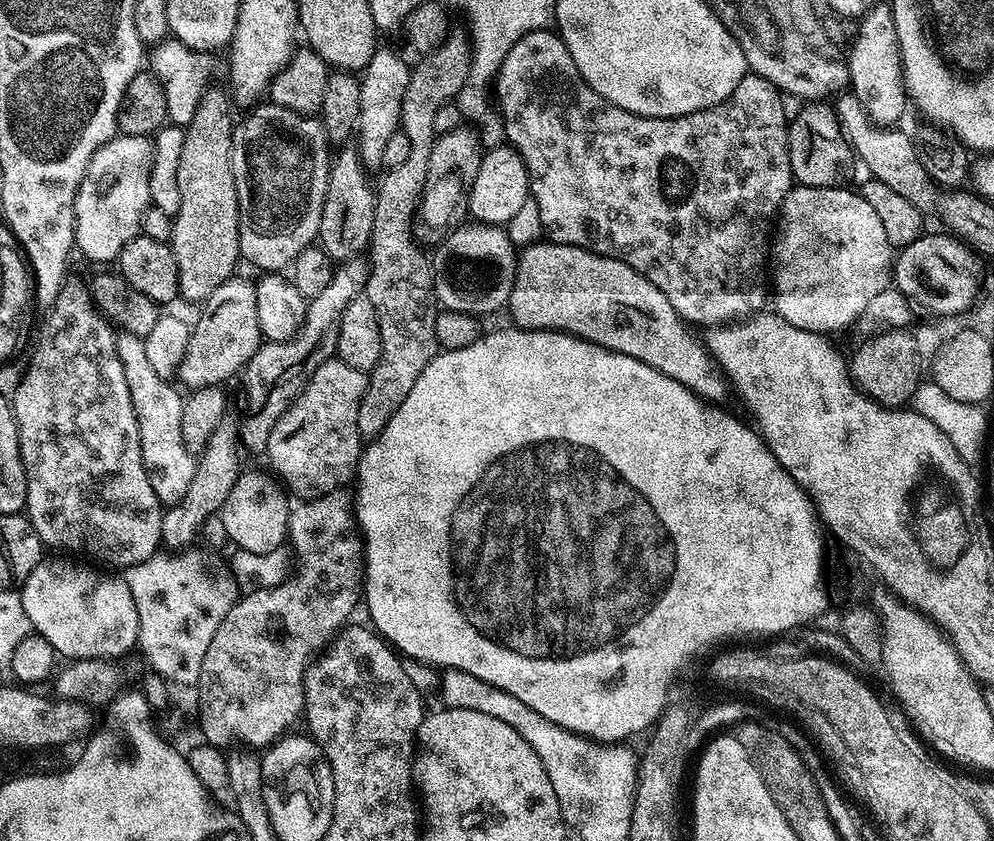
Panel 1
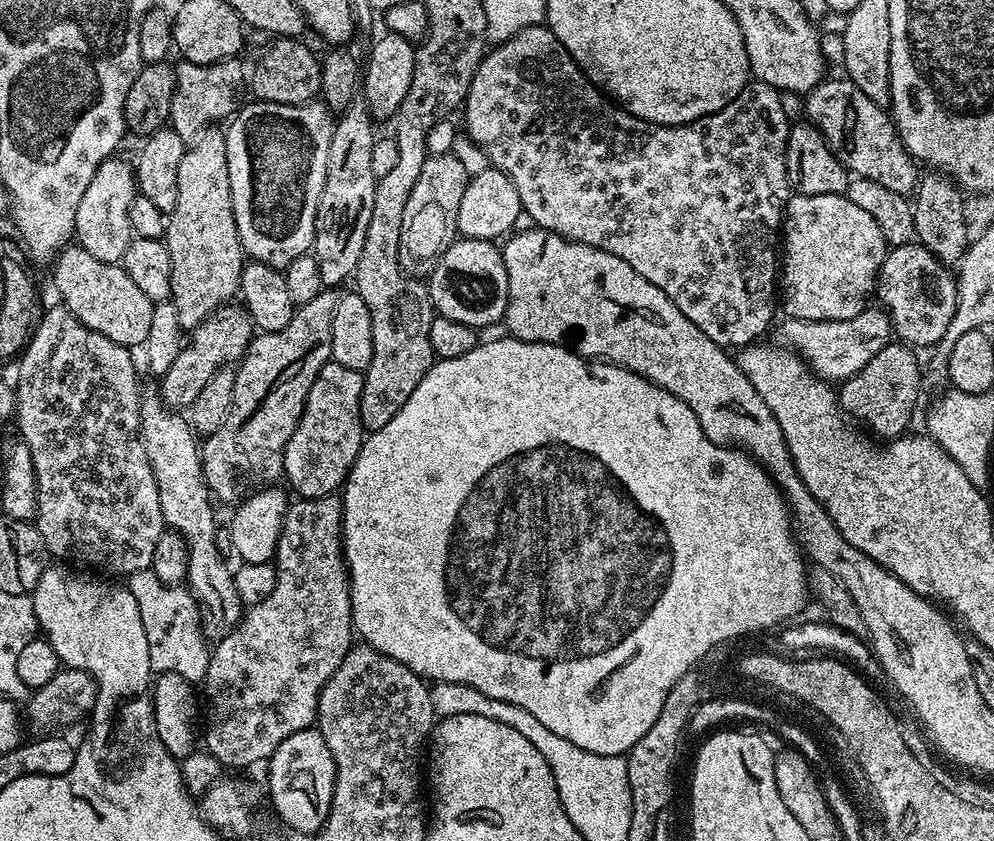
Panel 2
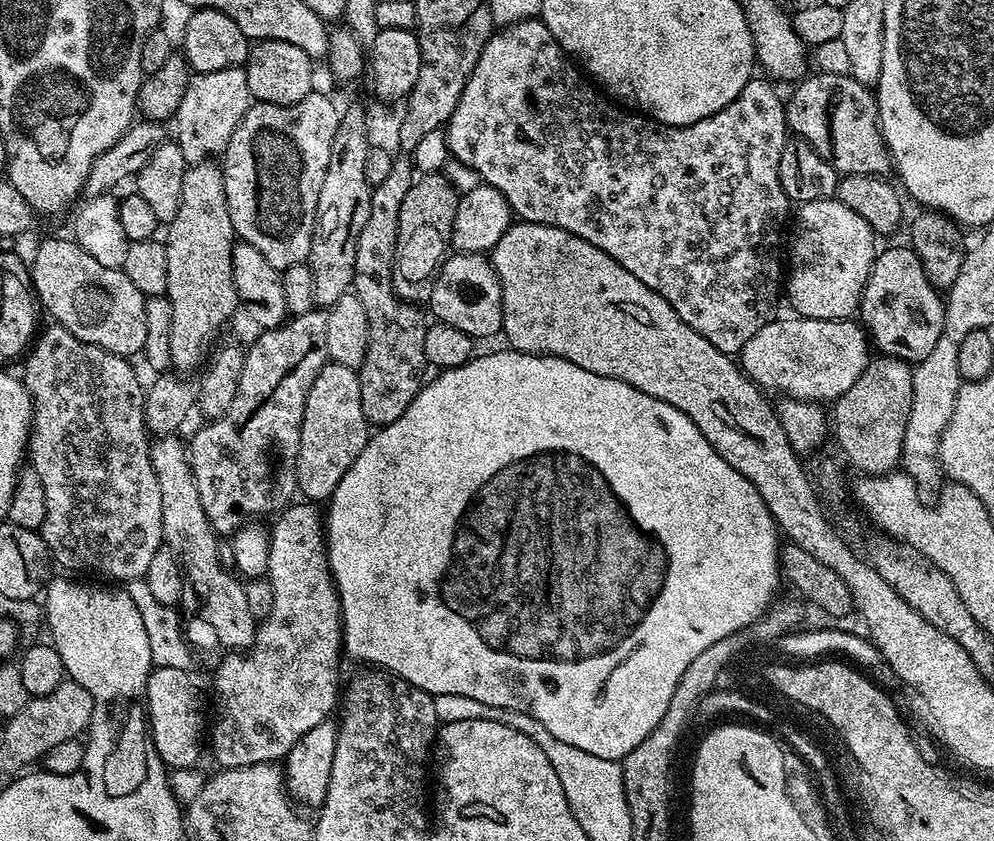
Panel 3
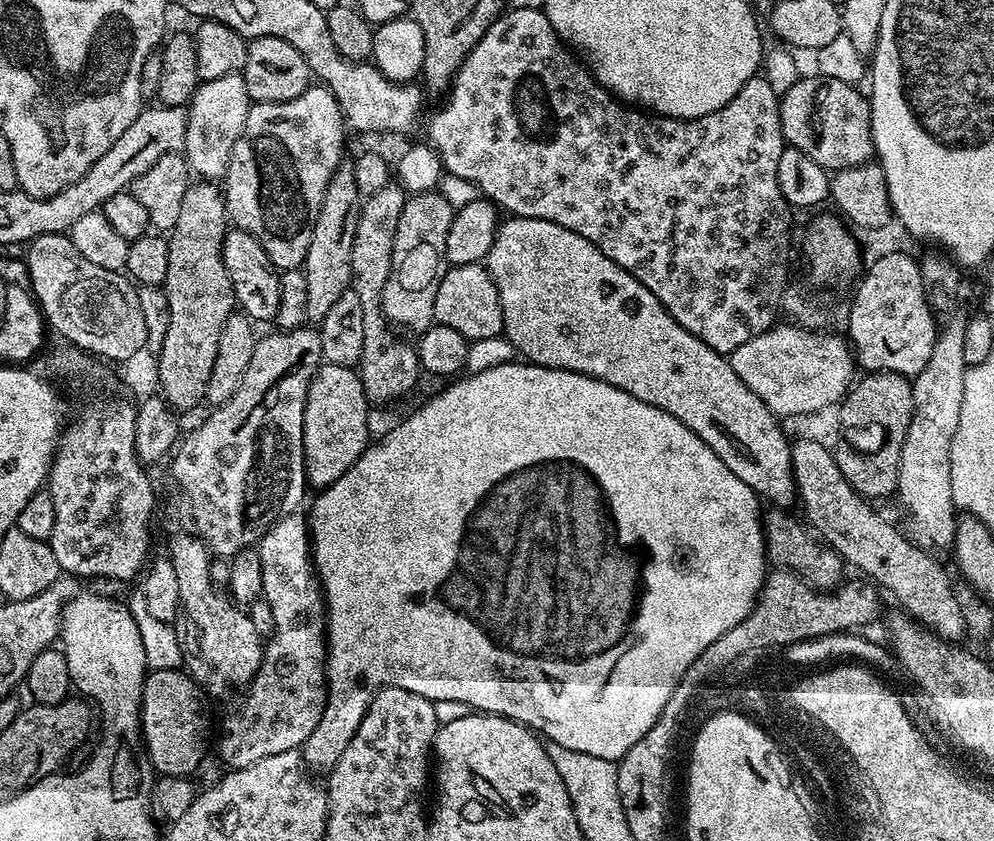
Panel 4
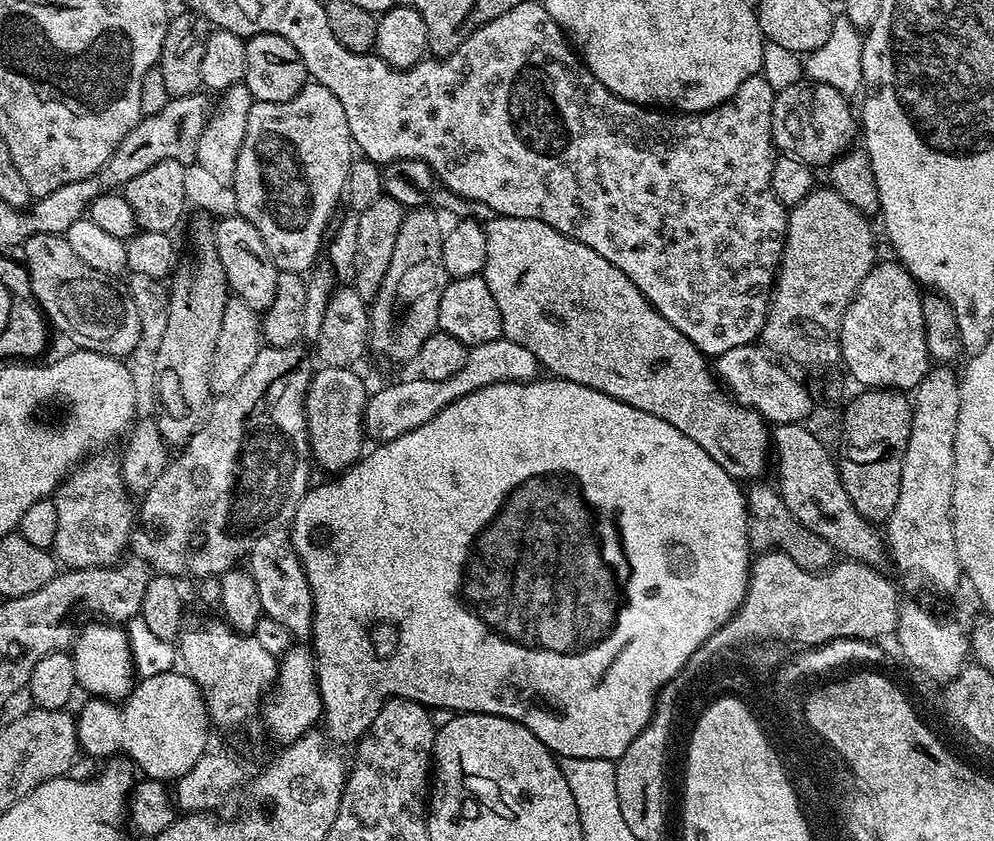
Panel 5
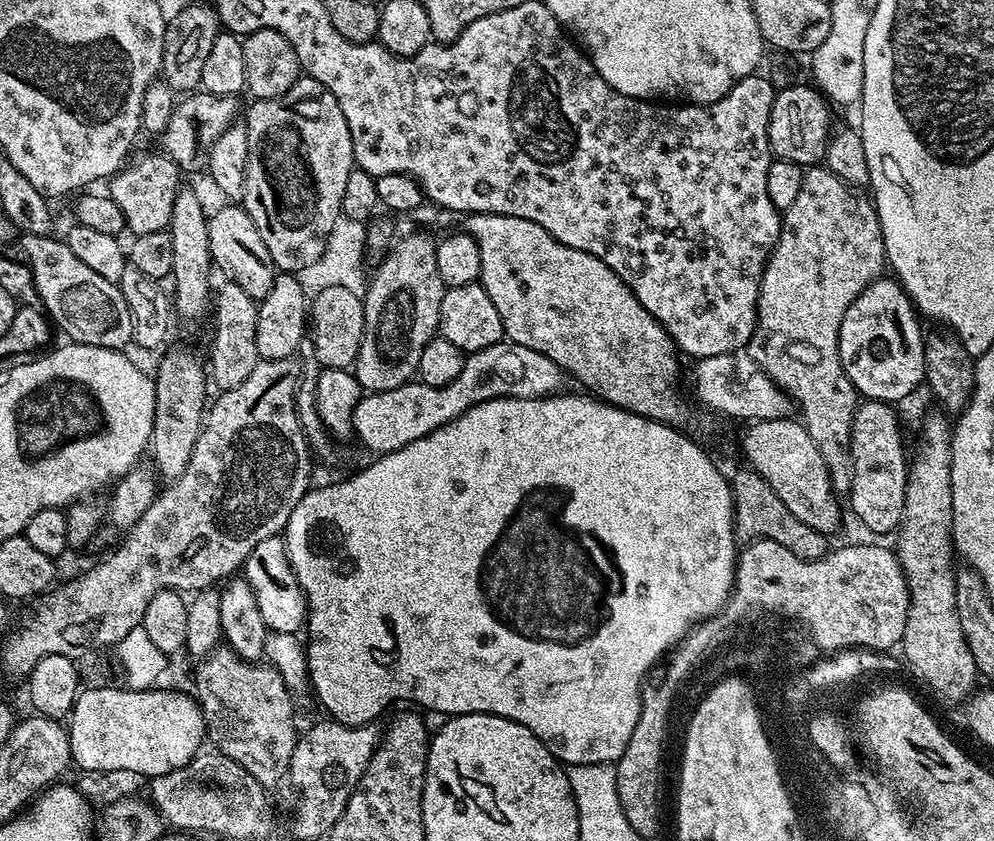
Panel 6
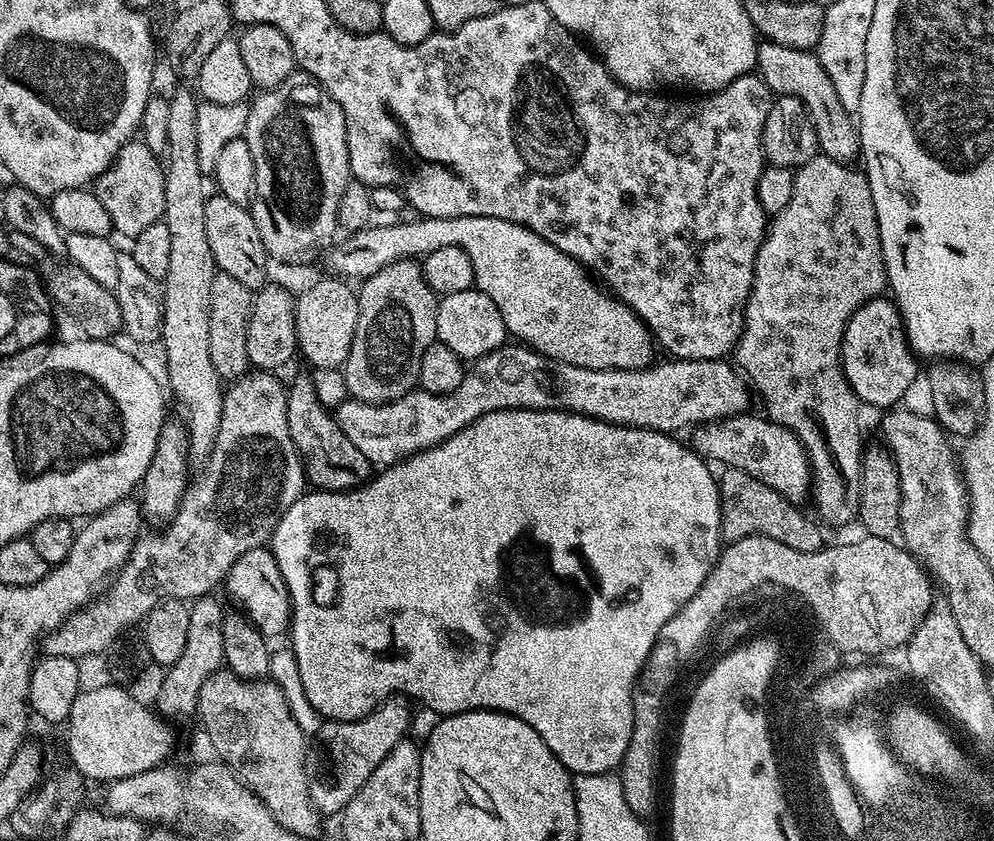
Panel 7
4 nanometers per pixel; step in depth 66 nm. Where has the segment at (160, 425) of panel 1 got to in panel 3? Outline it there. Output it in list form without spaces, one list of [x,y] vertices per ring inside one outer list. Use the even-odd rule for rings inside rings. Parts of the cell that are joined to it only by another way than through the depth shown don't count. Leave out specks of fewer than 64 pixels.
[[[176,434],[161,436],[150,444],[158,490],[162,490],[164,544],[176,555],[184,571],[189,614],[196,620],[205,620],[212,627],[217,642],[224,650],[247,650],[256,637],[258,620],[254,614],[250,614],[245,585],[231,572],[232,577],[220,561],[221,541],[206,518],[206,510],[202,510],[202,498],[198,498],[198,486],[188,461],[188,450],[185,441],[180,441],[180,438]]]

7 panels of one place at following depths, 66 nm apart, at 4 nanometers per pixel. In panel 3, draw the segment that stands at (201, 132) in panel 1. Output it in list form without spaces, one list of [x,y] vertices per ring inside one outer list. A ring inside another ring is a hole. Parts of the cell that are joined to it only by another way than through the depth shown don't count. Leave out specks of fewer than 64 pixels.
[[[203,160],[201,164],[188,167],[182,178],[178,214],[174,214],[166,232],[168,240],[163,241],[166,250],[166,295],[174,310],[174,318],[170,318],[171,367],[177,373],[188,374],[191,368],[199,369],[205,363],[216,331],[238,312],[232,269],[232,248],[238,237],[230,222],[224,169],[219,163]]]

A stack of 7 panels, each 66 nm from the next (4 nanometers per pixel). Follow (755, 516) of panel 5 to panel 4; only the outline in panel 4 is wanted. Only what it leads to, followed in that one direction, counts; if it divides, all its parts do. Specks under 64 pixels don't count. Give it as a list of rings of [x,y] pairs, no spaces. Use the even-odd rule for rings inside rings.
[[[772,510],[769,516],[767,513],[763,517],[764,551],[767,559],[771,563],[773,560],[776,563],[773,565],[779,566],[783,571],[792,572],[802,578],[818,592],[831,592],[833,588],[839,588],[845,579],[844,559],[829,544],[825,544],[819,536],[809,531],[799,519],[796,521],[792,514],[788,510]]]

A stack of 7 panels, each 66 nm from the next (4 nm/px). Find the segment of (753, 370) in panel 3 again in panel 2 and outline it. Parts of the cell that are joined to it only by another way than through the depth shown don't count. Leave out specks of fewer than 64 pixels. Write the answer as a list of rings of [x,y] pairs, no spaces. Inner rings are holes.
[[[867,306],[852,318],[840,321],[788,318],[784,322],[780,328],[779,343],[803,357],[810,365],[811,371],[820,379],[829,382],[843,382],[858,374],[858,370],[862,370],[862,366],[866,366],[866,362],[870,362],[870,358],[874,358],[878,350],[885,348],[894,336],[892,322],[883,307]]]

